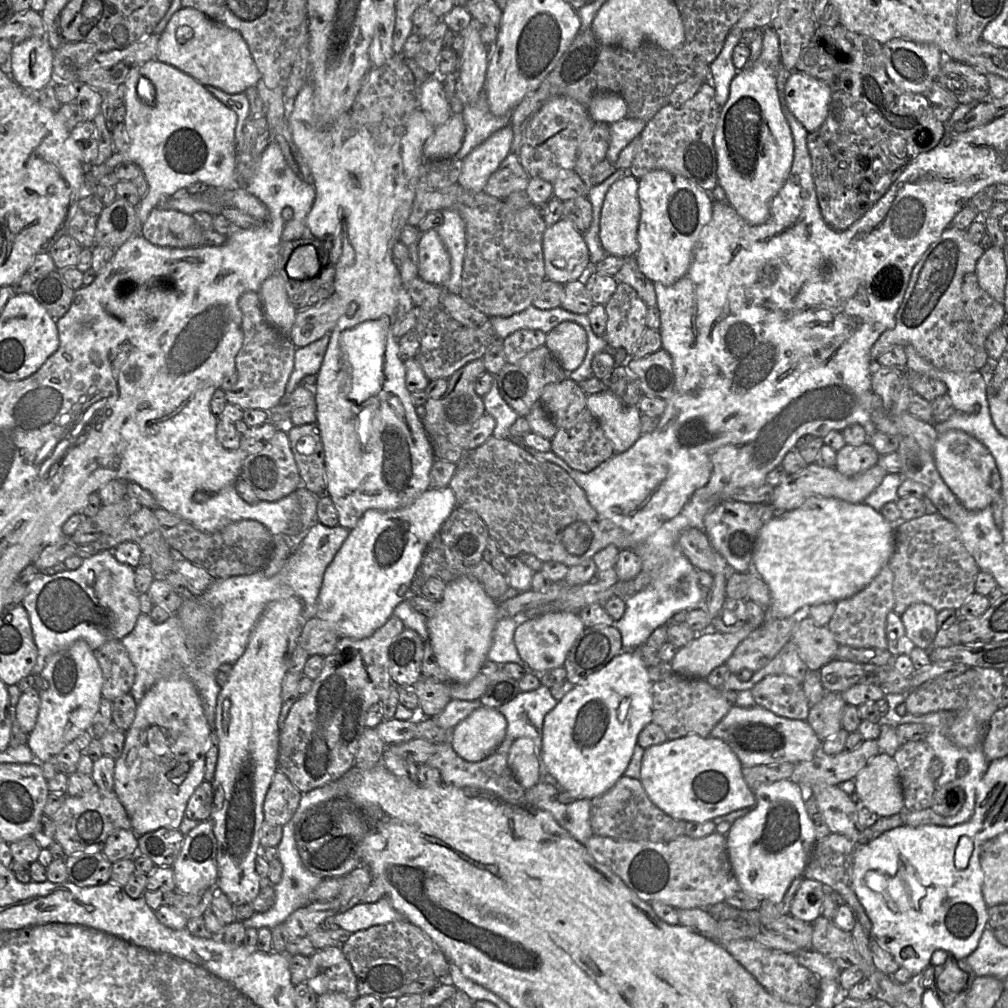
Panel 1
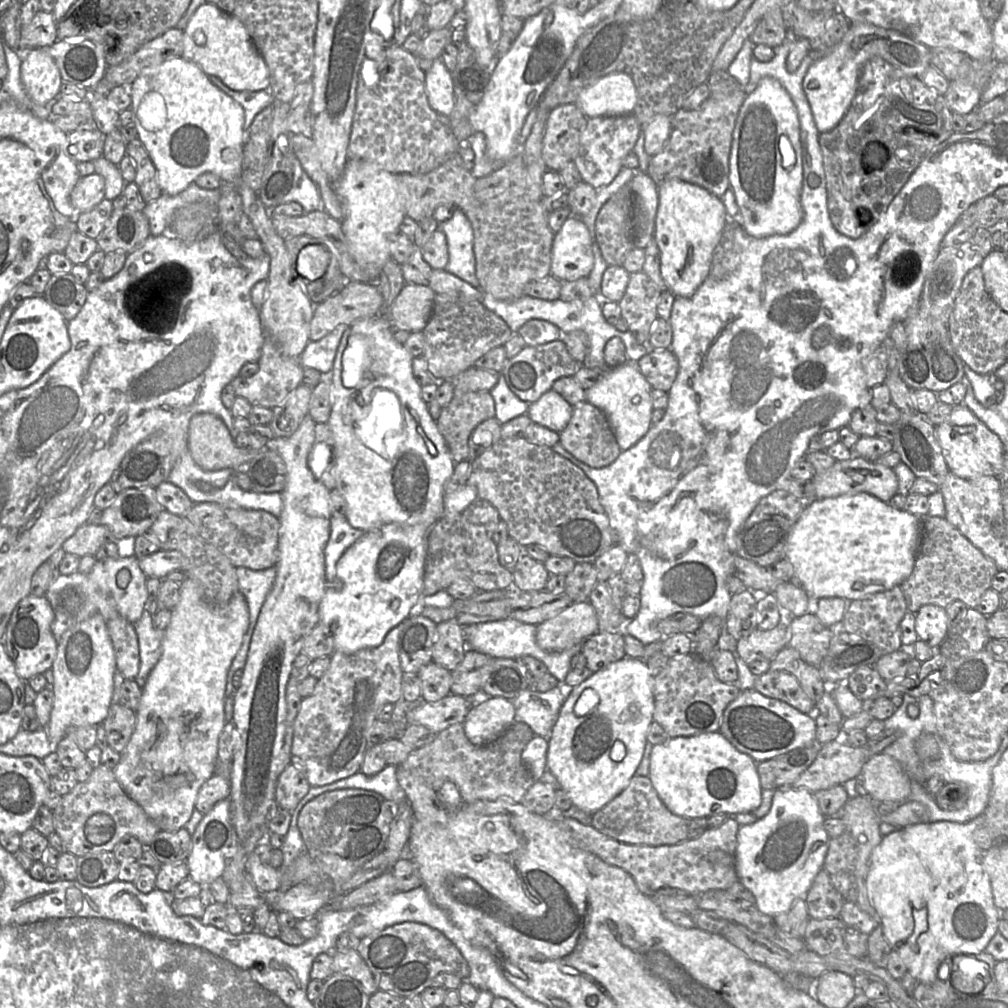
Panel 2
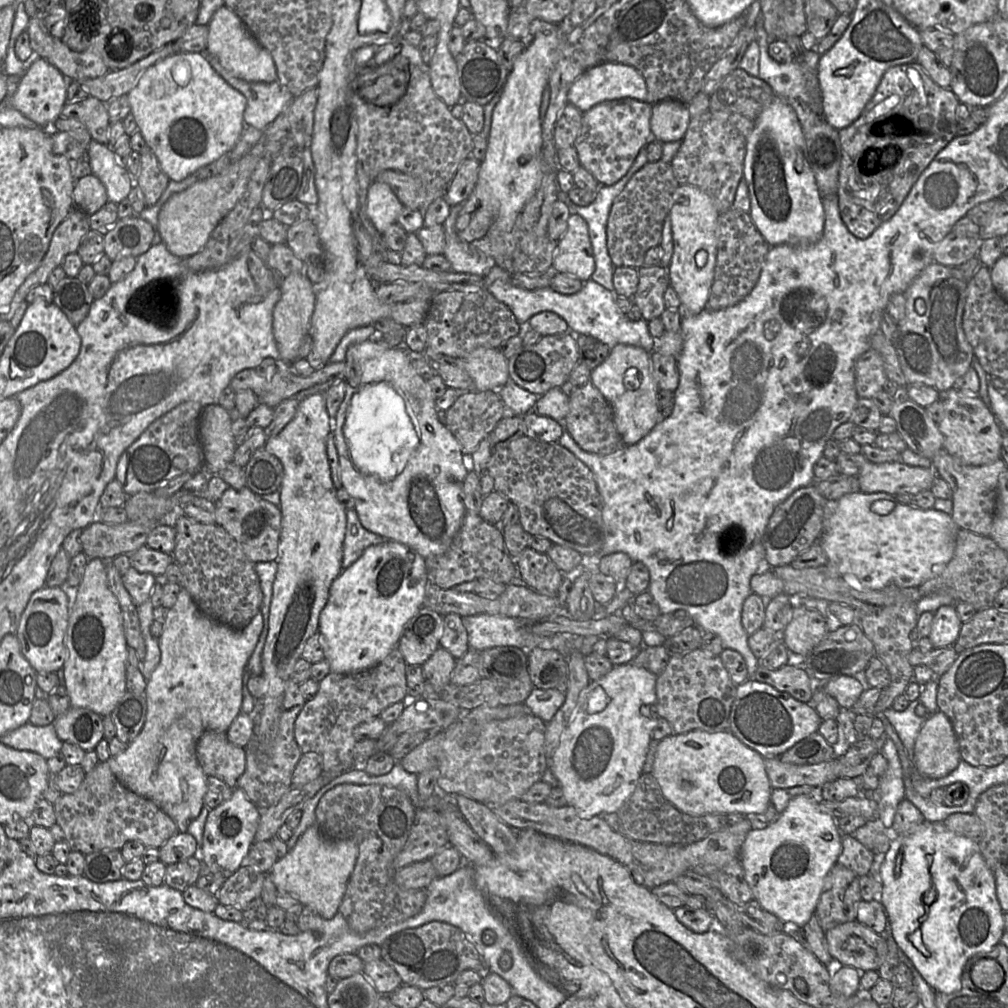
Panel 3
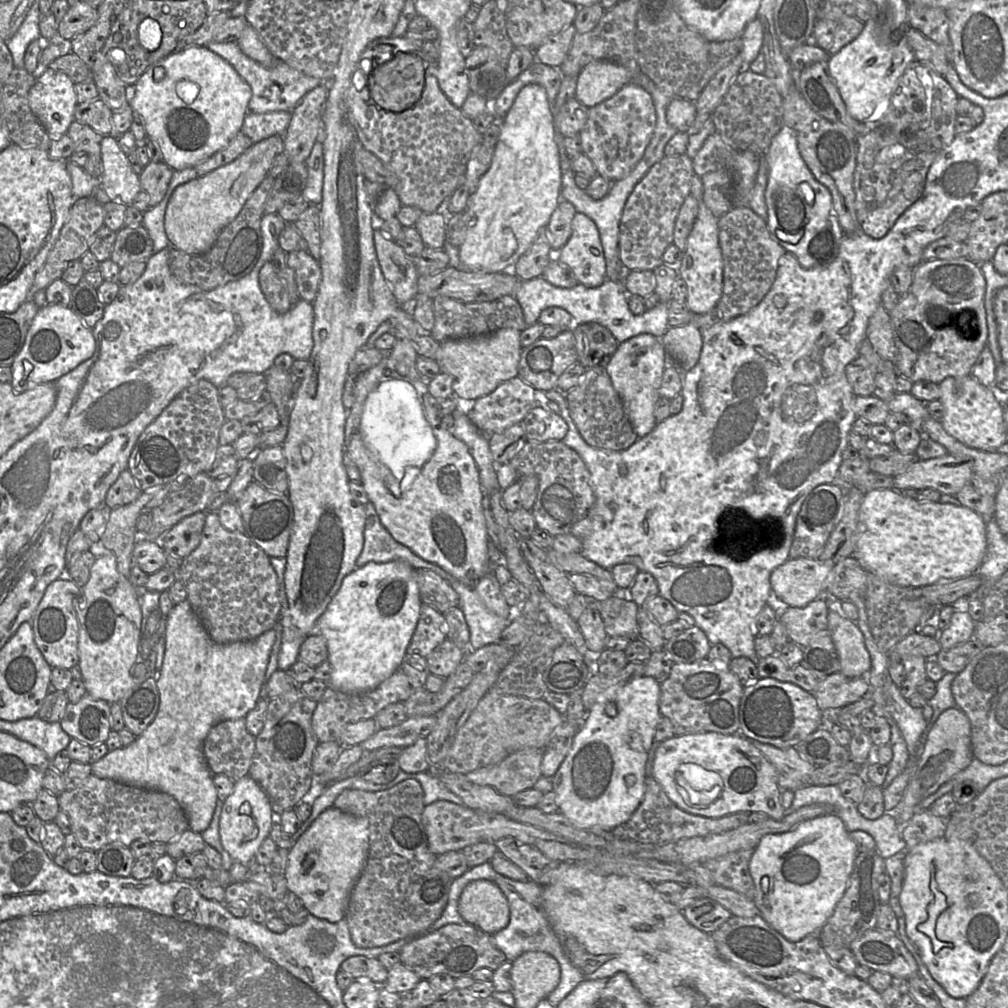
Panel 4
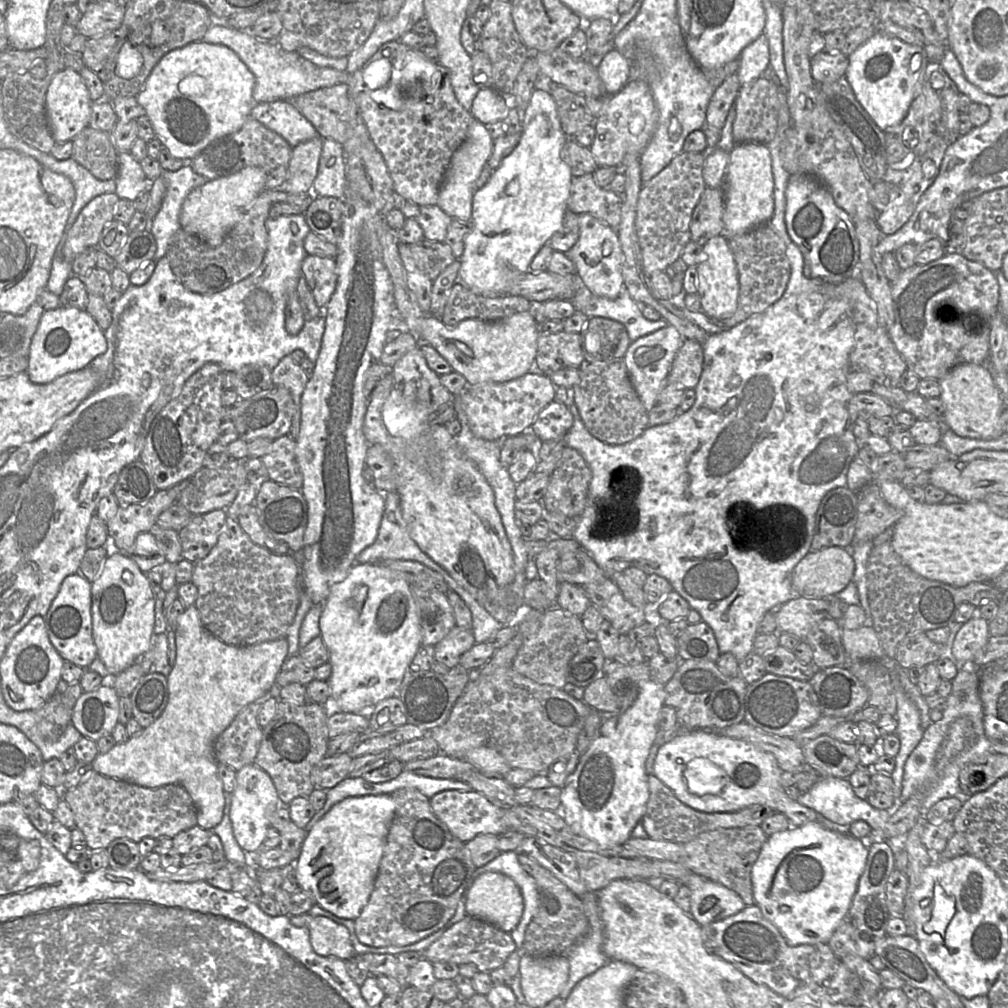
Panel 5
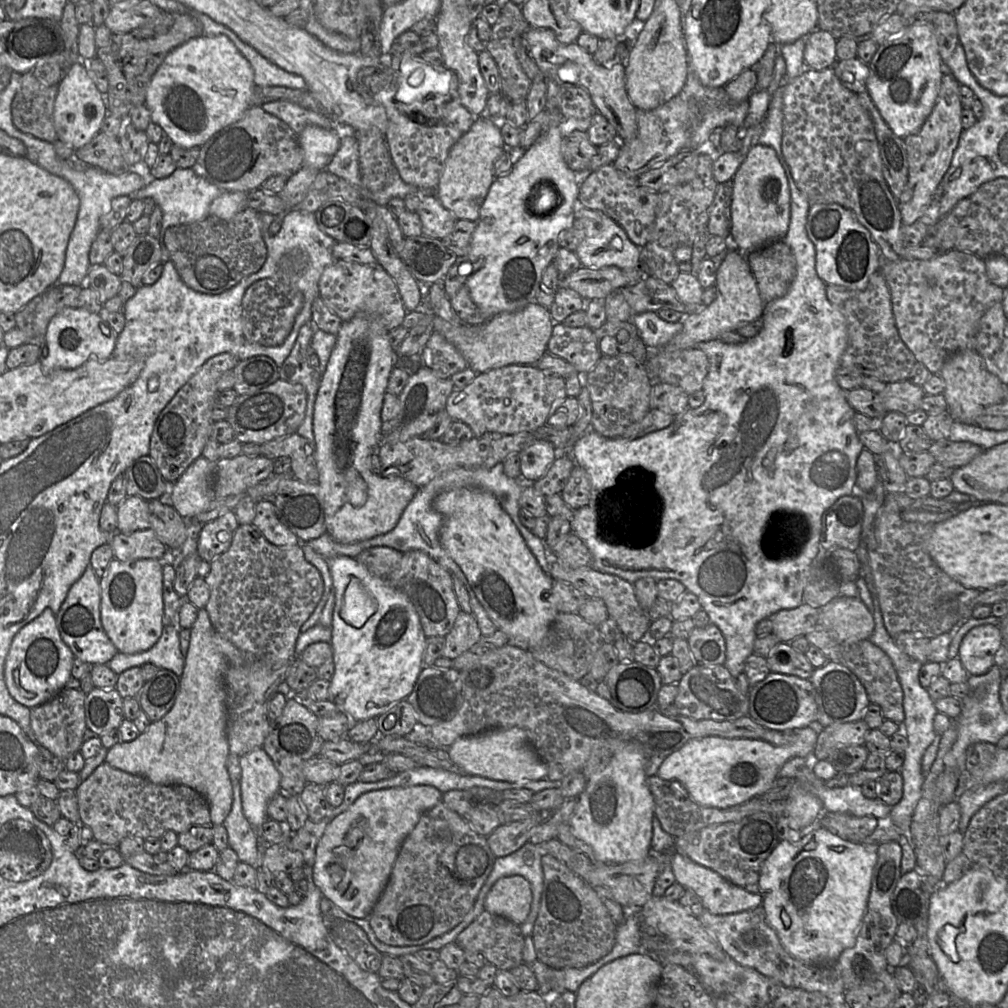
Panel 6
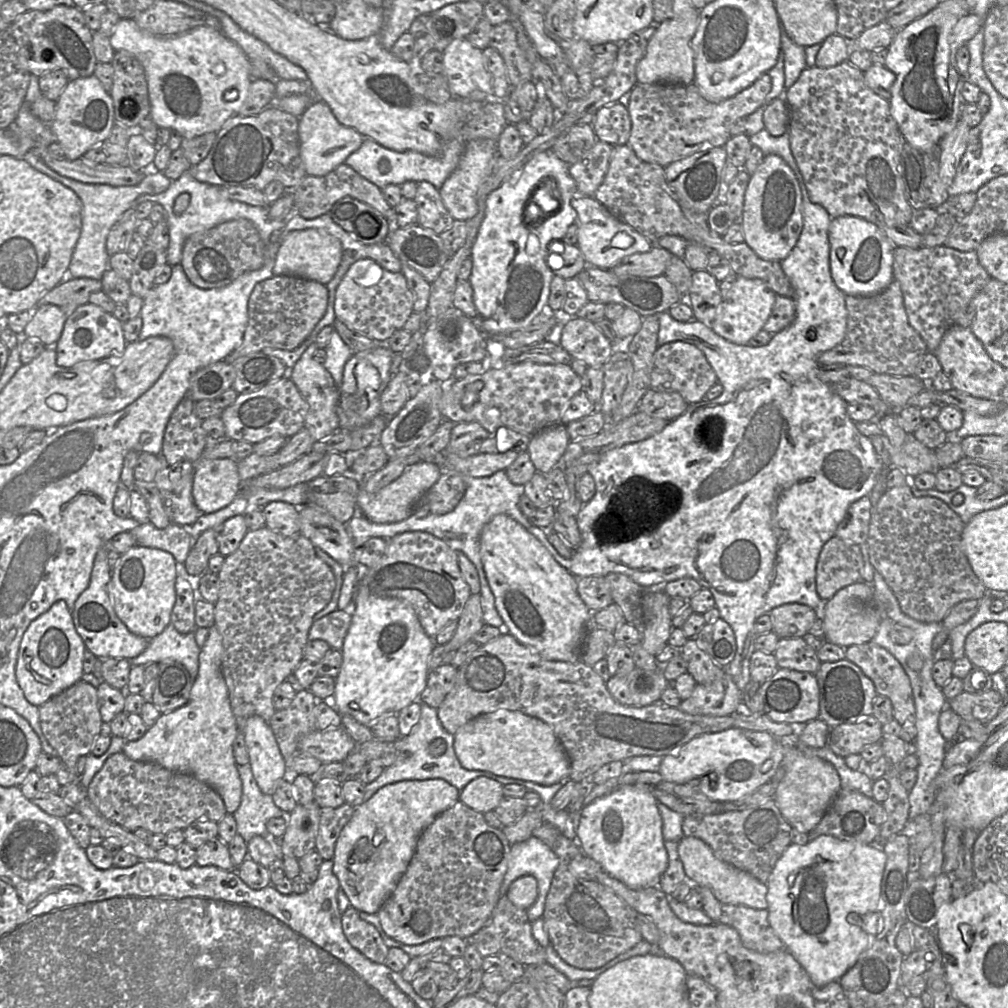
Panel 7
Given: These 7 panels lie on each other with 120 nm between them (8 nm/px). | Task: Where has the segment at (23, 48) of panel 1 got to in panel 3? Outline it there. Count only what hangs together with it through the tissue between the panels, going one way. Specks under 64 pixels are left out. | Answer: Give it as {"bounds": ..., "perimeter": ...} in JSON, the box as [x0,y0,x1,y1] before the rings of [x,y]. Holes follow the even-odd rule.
{"bounds":[8,57,69,129],"perimeter":[[[39,57],[30,61],[23,73],[18,88],[8,98],[8,104],[42,128],[49,129],[61,117],[67,103],[69,80],[55,66]]]}

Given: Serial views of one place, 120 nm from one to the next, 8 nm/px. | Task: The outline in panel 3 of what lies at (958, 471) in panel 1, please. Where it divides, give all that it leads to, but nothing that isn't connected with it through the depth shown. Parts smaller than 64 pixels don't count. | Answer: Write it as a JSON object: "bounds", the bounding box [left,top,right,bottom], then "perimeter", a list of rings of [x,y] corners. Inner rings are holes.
{"bounds":[938,387,1003,466],"perimeter":[[[952,387],[940,392],[939,401],[944,406],[944,417],[938,428],[944,437],[944,448],[951,456],[972,466],[988,465],[1000,458],[1003,430],[991,408],[978,395],[967,396]]]}

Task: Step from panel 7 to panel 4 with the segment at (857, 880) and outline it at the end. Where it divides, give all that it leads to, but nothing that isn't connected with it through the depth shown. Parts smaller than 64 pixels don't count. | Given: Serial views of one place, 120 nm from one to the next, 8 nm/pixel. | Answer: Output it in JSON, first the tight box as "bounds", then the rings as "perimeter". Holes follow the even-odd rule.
{"bounds":[749,814,858,942],"perimeter":[[[835,814],[804,820],[786,832],[764,835],[752,850],[749,862],[749,873],[754,883],[753,902],[759,914],[790,942],[817,935],[843,897],[858,854],[856,843]]]}

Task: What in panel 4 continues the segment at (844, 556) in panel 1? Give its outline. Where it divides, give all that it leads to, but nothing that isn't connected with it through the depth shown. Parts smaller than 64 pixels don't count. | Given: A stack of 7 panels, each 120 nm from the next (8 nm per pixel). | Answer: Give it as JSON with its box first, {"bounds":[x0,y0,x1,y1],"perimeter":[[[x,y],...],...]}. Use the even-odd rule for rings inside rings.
{"bounds":[852,488,987,587],"perimeter":[[[880,488],[868,491],[865,493],[860,511],[860,534],[858,536],[855,551],[852,555],[859,564],[868,572],[873,573],[882,580],[891,584],[907,587],[923,587],[935,584],[940,580],[955,580],[964,577],[970,577],[977,573],[981,566],[987,551],[987,537],[986,528],[987,523],[983,520],[981,515],[971,508],[962,505],[953,505],[950,503],[941,502],[923,502],[918,499],[912,499],[904,496],[900,491],[893,488]]]}

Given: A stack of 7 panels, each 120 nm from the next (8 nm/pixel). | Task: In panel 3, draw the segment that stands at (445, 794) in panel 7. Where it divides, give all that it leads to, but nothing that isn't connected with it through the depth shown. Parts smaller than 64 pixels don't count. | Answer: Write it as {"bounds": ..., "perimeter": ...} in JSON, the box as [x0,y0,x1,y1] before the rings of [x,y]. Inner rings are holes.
{"bounds":[268,824,358,919],"perimeter":[[[313,824],[300,836],[294,847],[276,861],[268,873],[278,891],[289,893],[304,908],[309,908],[324,919],[331,919],[339,912],[357,855],[358,846],[355,842],[328,839]]]}

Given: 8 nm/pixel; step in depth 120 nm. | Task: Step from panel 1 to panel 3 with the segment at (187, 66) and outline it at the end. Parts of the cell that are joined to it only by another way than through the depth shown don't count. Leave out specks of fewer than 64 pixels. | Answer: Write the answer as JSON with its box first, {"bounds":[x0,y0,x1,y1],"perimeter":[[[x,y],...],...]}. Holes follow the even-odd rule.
{"bounds":[206,6,277,83],"perimeter":[[[225,6],[216,10],[208,24],[206,51],[216,57],[224,69],[239,79],[264,83],[277,80],[277,69],[271,54],[259,43],[244,22]]]}

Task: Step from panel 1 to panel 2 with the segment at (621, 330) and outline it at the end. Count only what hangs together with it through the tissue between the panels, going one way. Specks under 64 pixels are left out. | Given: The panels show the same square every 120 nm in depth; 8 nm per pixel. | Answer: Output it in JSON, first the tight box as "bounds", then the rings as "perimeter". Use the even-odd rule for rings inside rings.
{"bounds":[618,272,660,335],"perimeter":[[[644,272],[630,273],[625,293],[618,301],[621,317],[626,321],[628,331],[635,335],[652,331],[658,318],[660,295],[657,286]]]}

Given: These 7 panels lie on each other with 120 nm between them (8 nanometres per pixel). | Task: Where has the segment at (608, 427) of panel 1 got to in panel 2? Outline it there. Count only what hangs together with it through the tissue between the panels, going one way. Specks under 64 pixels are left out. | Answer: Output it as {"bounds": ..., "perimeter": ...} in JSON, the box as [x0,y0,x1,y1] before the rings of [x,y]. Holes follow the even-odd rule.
{"bounds":[586,362,654,451],"perimeter":[[[626,362],[601,374],[596,384],[586,390],[587,401],[606,414],[622,451],[634,446],[652,426],[651,415],[654,408],[651,391],[652,386],[635,362]]]}

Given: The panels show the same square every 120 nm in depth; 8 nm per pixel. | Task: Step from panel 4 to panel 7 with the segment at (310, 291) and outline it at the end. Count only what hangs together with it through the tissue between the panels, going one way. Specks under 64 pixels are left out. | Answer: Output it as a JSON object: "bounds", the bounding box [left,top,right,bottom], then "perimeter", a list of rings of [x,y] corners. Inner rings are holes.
{"bounds":[334,259,413,342],"perimeter":[[[361,259],[354,262],[336,288],[334,300],[336,318],[343,322],[354,333],[366,338],[386,342],[399,330],[404,329],[413,311],[413,295],[407,286],[401,272],[392,272],[384,269],[372,259]]]}

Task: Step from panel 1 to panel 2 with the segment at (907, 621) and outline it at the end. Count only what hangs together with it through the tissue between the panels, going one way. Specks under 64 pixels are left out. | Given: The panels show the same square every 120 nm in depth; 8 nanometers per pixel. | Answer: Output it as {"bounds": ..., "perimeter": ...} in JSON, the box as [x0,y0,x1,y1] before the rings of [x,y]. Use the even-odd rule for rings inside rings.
{"bounds":[915,605,949,649],"perimeter":[[[924,605],[915,613],[915,631],[918,639],[933,649],[937,649],[949,629],[945,608],[937,605]]]}

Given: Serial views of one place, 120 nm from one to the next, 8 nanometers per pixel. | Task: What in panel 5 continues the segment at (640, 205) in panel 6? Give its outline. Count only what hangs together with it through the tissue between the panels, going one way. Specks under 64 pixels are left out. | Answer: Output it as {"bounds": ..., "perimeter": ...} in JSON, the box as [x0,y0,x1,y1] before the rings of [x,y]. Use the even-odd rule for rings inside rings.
{"bounds":[568,173,622,229],"perimeter":[[[593,173],[573,177],[568,209],[577,214],[590,214],[614,229],[620,224],[622,198],[599,186]]]}

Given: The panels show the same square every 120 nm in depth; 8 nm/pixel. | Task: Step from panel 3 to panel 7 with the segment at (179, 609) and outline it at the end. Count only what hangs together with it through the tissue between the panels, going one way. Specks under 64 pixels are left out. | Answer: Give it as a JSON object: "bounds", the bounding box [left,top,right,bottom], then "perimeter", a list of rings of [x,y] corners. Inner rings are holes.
{"bounds":[123,625,242,814],"perimeter":[[[216,625],[208,629],[208,636],[199,654],[199,670],[188,702],[175,711],[161,715],[142,738],[127,742],[123,753],[134,761],[151,762],[170,771],[189,774],[214,788],[222,797],[227,813],[234,814],[242,798],[242,781],[234,758],[234,741],[239,728],[232,712],[227,685],[222,674],[222,638]]]}

